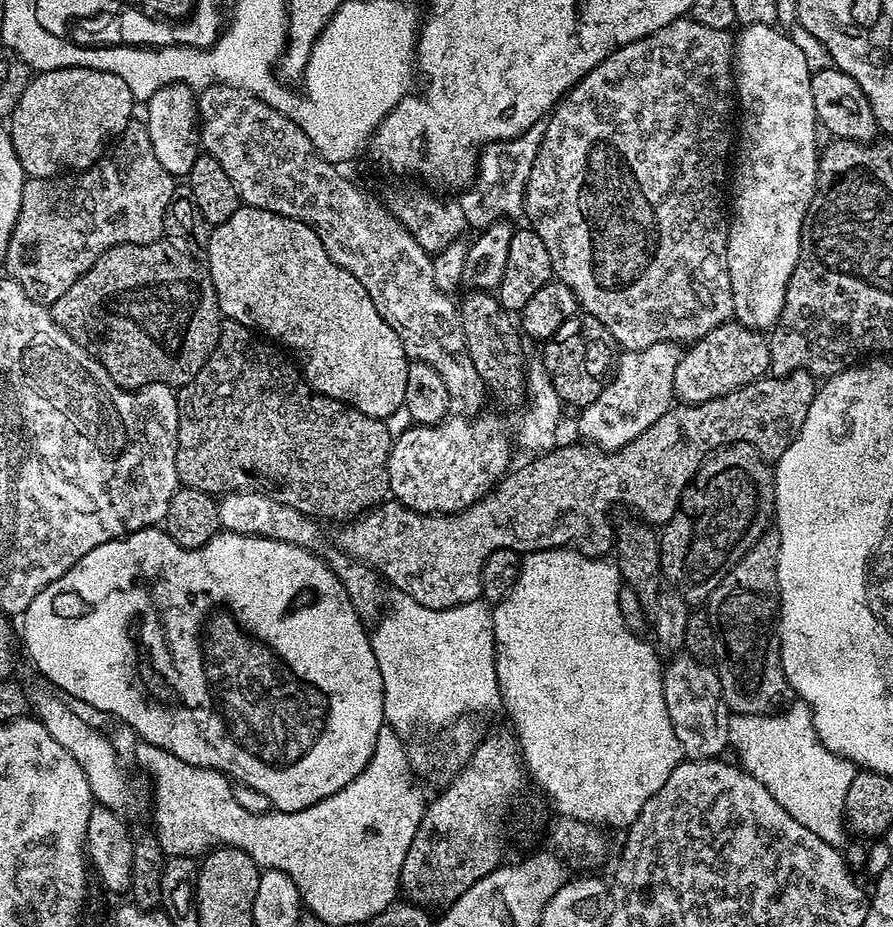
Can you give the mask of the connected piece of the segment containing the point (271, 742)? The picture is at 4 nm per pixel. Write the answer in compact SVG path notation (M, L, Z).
M156 526L144 528L141 532L130 533L127 538L111 540L102 546L94 546L94 550L90 550L73 568L66 570L66 574L62 574L62 578L50 582L50 586L43 588L38 594L38 598L34 598L34 602L30 602L28 609L22 613L22 621L24 620L22 644L23 647L24 644L28 647L28 656L36 663L37 670L50 683L57 684L61 688L59 691L65 697L73 696L74 699L81 700L82 703L89 704L90 707L97 708L100 712L109 712L110 715L117 716L120 719L118 720L119 723L131 727L143 743L153 744L162 750L172 752L178 758L182 758L182 762L190 762L199 768L213 768L215 772L223 772L225 776L233 781L258 790L258 793L264 794L269 799L271 807L277 812L297 812L316 804L322 798L334 795L338 790L342 790L359 772L363 772L368 767L376 749L378 730L385 727L386 721L384 719L382 674L378 670L378 662L374 658L370 632L367 627L364 629L365 621L356 615L356 608L350 602L340 579L335 576L332 569L321 557L320 560L316 557L317 553L315 551L287 544L285 540L267 540L261 536L243 536L242 534L220 530L212 540L206 542L200 548L186 549L176 544L167 531L161 530L159 532L160 530Z

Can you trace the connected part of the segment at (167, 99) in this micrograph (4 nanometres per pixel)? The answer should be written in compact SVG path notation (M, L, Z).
M167 84L147 100L146 108L148 108L148 116L146 115L148 133L158 162L166 166L172 177L187 177L188 171L202 154L200 143L202 121L198 115L197 93L190 90L187 84Z

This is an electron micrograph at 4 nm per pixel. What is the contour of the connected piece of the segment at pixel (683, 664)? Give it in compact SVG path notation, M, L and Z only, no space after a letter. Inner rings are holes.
M687 654L677 655L669 660L672 661L669 664L667 661L666 667L663 669L664 697L670 714L670 726L674 726L674 734L682 746L685 757L694 760L710 760L719 757L723 753L720 751L729 747L728 718L730 709L724 700L722 682L718 678L715 667L709 666L703 660L696 660Z

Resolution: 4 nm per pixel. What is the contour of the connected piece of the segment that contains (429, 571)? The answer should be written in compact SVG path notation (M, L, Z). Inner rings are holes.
M797 370L787 374L769 374L752 384L742 386L738 390L734 390L725 396L719 396L713 400L707 400L701 404L685 404L677 403L675 406L668 409L666 414L662 414L662 418L658 418L658 422L654 422L654 426L650 426L646 430L642 430L642 434L638 434L638 438L634 438L626 446L615 449L615 451L604 451L595 446L589 446L587 443L579 442L580 444L564 444L561 443L552 451L545 452L532 458L529 464L524 464L516 473L505 475L503 479L497 483L488 495L484 496L478 502L474 502L470 507L462 509L461 512L453 512L451 514L425 514L416 512L412 508L407 508L395 498L385 499L383 502L376 505L375 508L363 513L359 518L353 519L351 522L345 523L344 528L337 534L336 540L339 551L355 556L357 560L363 560L365 564L376 569L377 573L385 581L388 580L396 587L397 593L414 598L414 602L418 602L422 606L426 606L430 610L446 610L453 608L459 604L469 604L471 600L480 600L480 575L482 574L482 566L486 562L486 558L490 554L494 554L494 550L514 550L521 554L529 552L541 552L547 548L575 548L584 556L595 556L604 558L613 551L614 548L614 523L608 515L612 512L612 507L615 504L625 504L628 508L633 508L637 512L641 521L647 522L652 526L663 526L668 523L669 518L676 513L676 507L680 504L680 495L691 484L696 473L700 471L701 464L713 455L717 450L724 447L726 444L749 444L758 450L758 454L764 460L775 462L782 458L782 454L786 454L786 450L790 446L790 442L794 442L794 438L798 434L798 430L802 426L802 422L806 422L806 410L810 410L810 402L814 402L816 397L816 389L818 387L817 377L813 376L807 370Z

